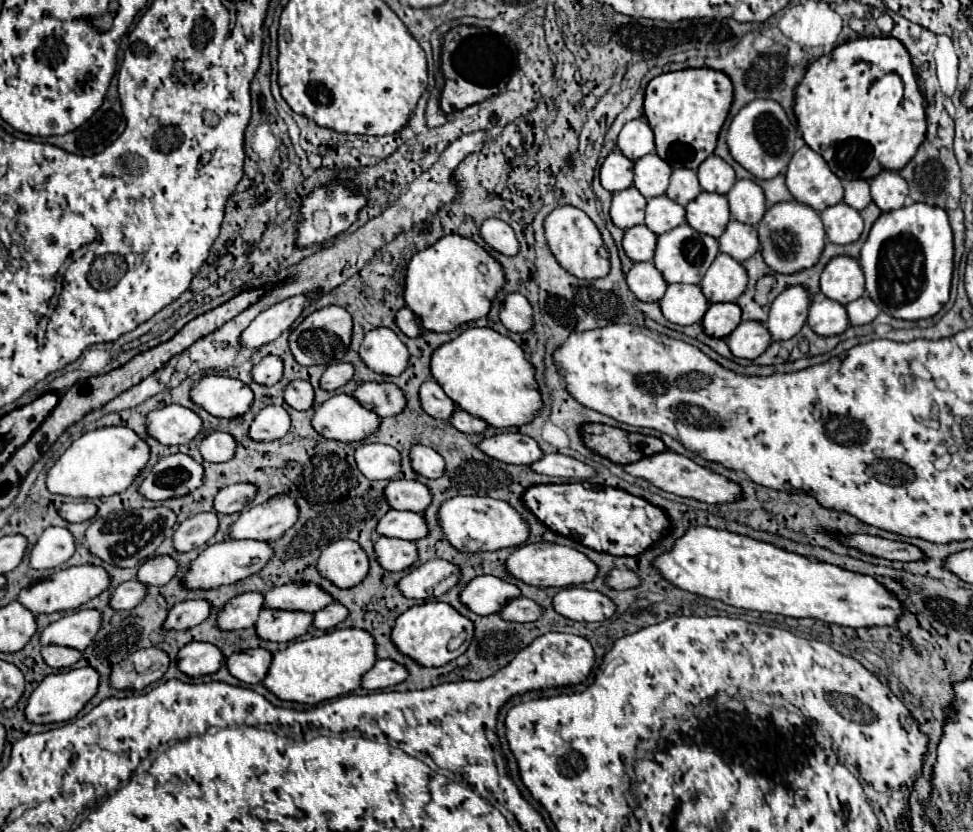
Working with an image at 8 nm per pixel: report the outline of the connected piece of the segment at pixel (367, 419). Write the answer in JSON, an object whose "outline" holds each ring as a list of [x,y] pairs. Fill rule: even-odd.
{"outline":[[[334,395],[314,409],[312,427],[326,439],[336,441],[360,441],[374,433],[380,425],[380,417],[364,409],[350,395]]]}

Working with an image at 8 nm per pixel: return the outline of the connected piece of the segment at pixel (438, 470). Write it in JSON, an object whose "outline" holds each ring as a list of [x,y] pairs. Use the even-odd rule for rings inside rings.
{"outline":[[[424,445],[412,447],[410,463],[418,475],[428,477],[428,479],[436,479],[444,473],[444,459],[432,447],[424,447]]]}

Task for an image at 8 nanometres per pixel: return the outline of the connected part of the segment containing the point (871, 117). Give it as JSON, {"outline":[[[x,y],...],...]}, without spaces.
{"outline":[[[862,37],[856,41],[846,41],[842,45],[838,45],[832,53],[822,55],[820,59],[816,59],[804,79],[800,81],[800,85],[796,87],[796,99],[794,99],[794,115],[796,115],[796,123],[798,123],[798,131],[802,135],[802,139],[806,141],[808,147],[812,147],[812,151],[816,151],[818,155],[824,157],[824,161],[828,163],[828,167],[832,169],[832,173],[840,179],[872,179],[876,177],[880,171],[900,171],[916,153],[916,149],[920,147],[920,143],[924,141],[926,135],[926,115],[924,115],[924,97],[918,89],[916,83],[916,75],[912,69],[912,61],[908,51],[904,49],[904,45],[894,39],[894,37]]]}

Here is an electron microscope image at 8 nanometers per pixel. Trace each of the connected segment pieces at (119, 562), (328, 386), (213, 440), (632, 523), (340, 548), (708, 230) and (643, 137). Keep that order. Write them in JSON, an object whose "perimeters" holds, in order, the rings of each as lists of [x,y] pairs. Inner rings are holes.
{"perimeters":[[[[166,507],[152,509],[128,509],[128,519],[124,519],[124,511],[114,511],[108,517],[96,519],[86,531],[88,551],[102,559],[108,565],[116,567],[136,567],[142,559],[154,555],[160,543],[172,535],[176,523],[176,515]]],[[[336,363],[336,365],[330,365],[322,377],[320,377],[320,389],[324,391],[334,391],[342,385],[346,385],[354,375],[354,367],[350,363]]],[[[216,431],[216,433],[206,435],[200,441],[200,455],[204,461],[222,463],[234,457],[234,447],[236,447],[236,441],[228,433]]],[[[588,481],[532,485],[522,493],[522,501],[526,509],[530,509],[550,531],[584,543],[594,551],[620,557],[642,553],[654,541],[658,541],[670,525],[664,511],[650,505],[648,501],[634,497],[622,489],[594,485]]],[[[340,539],[328,545],[320,559],[318,571],[338,589],[348,589],[360,583],[368,573],[368,557],[362,547],[350,539]]],[[[700,193],[686,205],[686,223],[702,235],[720,237],[730,221],[728,201],[718,193]]],[[[644,119],[628,121],[616,141],[620,153],[630,161],[636,161],[654,151],[654,135],[650,125]]]]}

